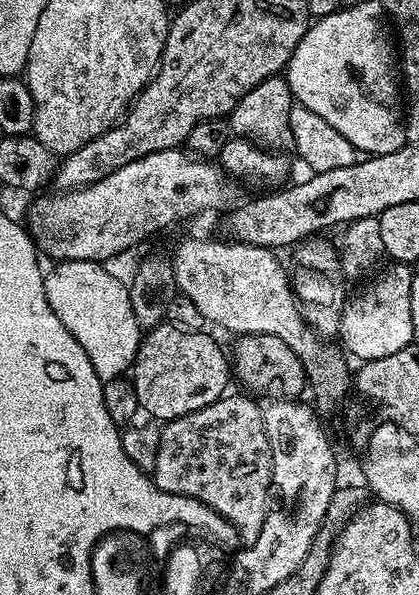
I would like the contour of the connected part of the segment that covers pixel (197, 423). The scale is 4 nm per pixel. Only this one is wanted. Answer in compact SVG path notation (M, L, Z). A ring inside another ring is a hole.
M242 393L233 394L219 398L197 412L174 418L163 426L153 481L157 488L165 492L189 496L217 512L222 521L228 522L235 529L238 541L243 541L242 545L248 547L253 544L253 540L257 540L257 536L261 536L261 528L272 505L270 502L271 494L273 498L273 456L269 448L269 436L265 432L263 406L255 403L258 401L254 397L244 396Z

